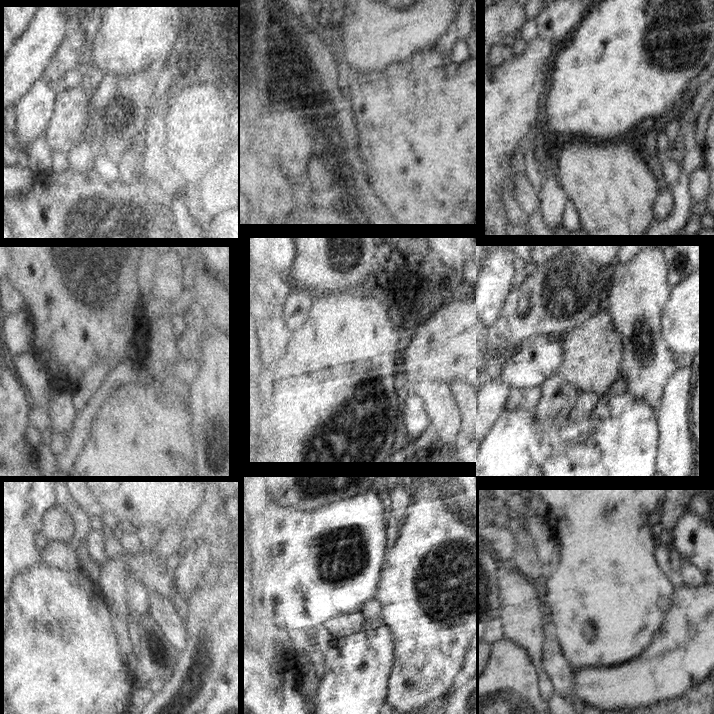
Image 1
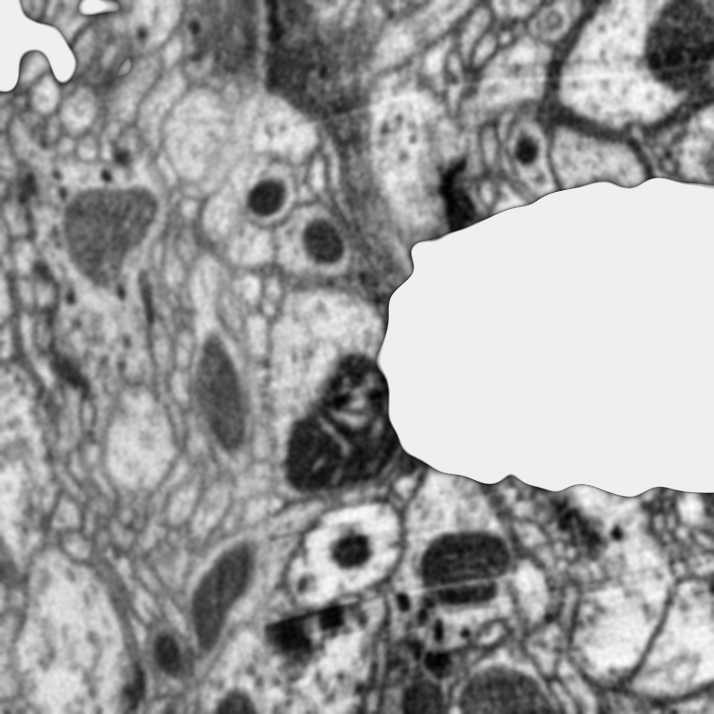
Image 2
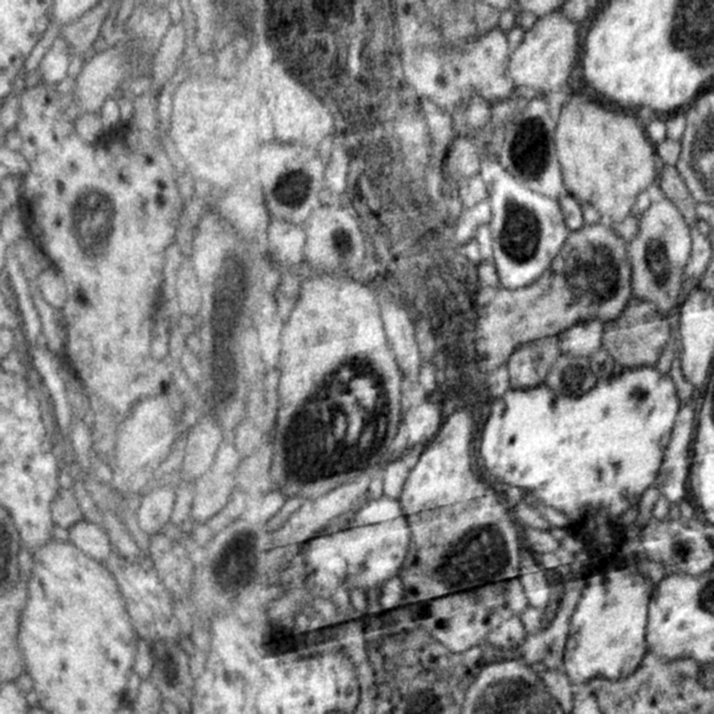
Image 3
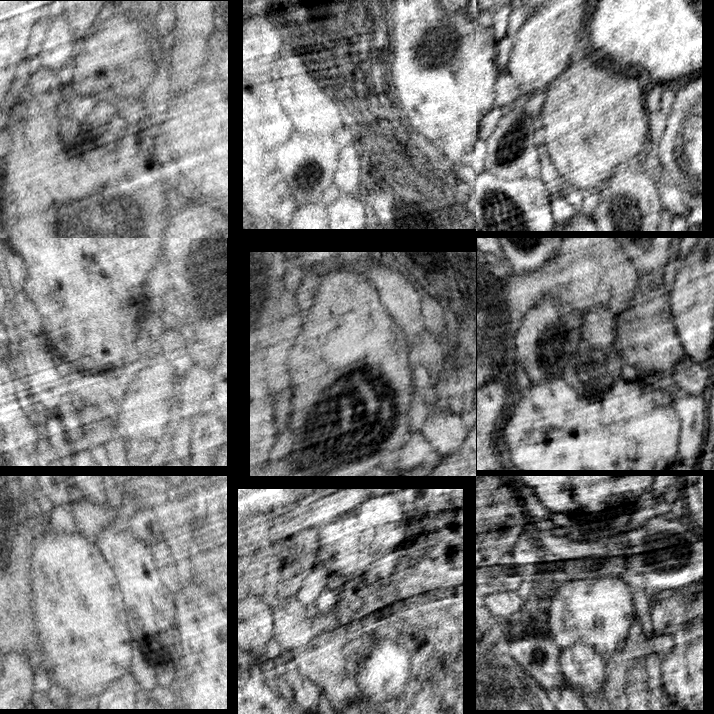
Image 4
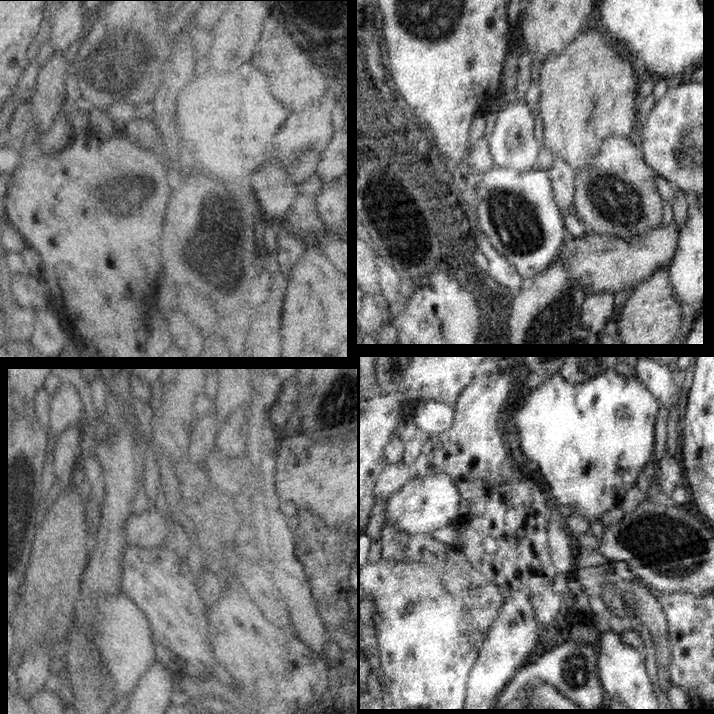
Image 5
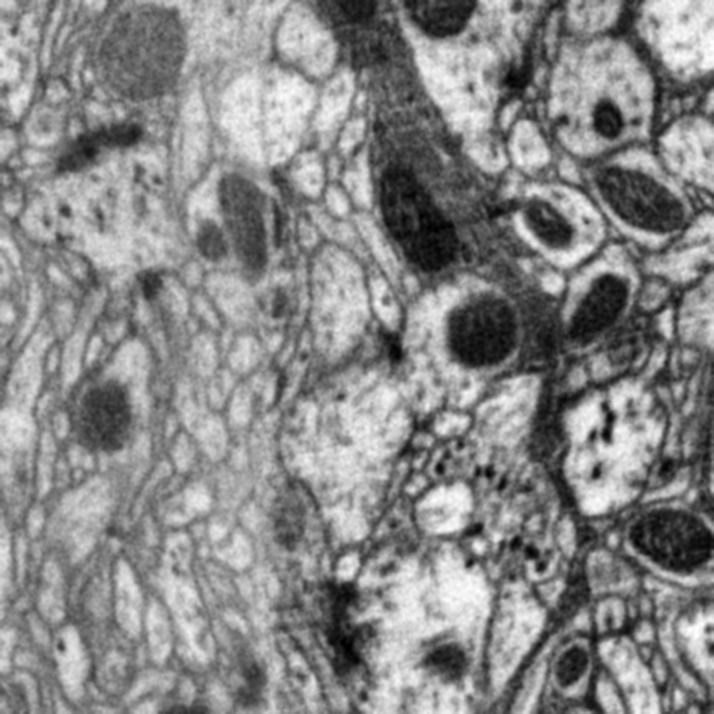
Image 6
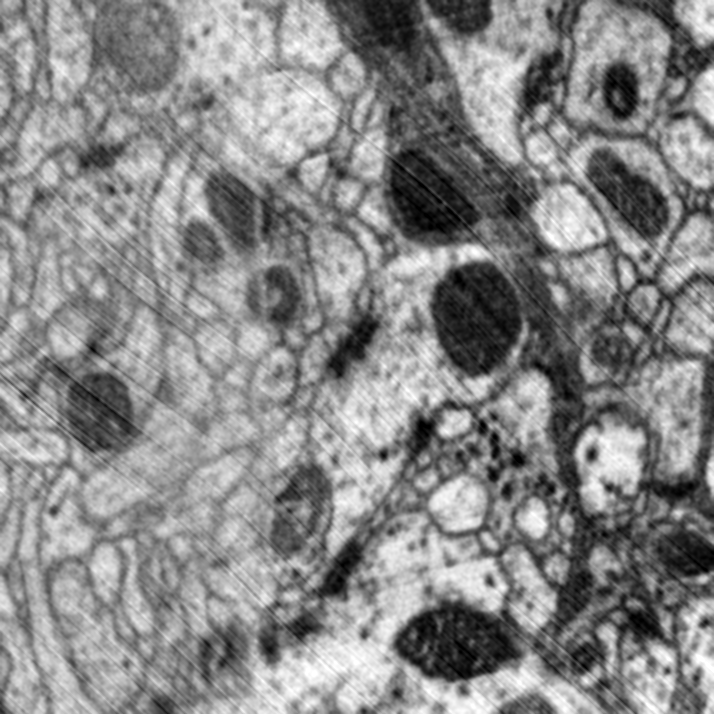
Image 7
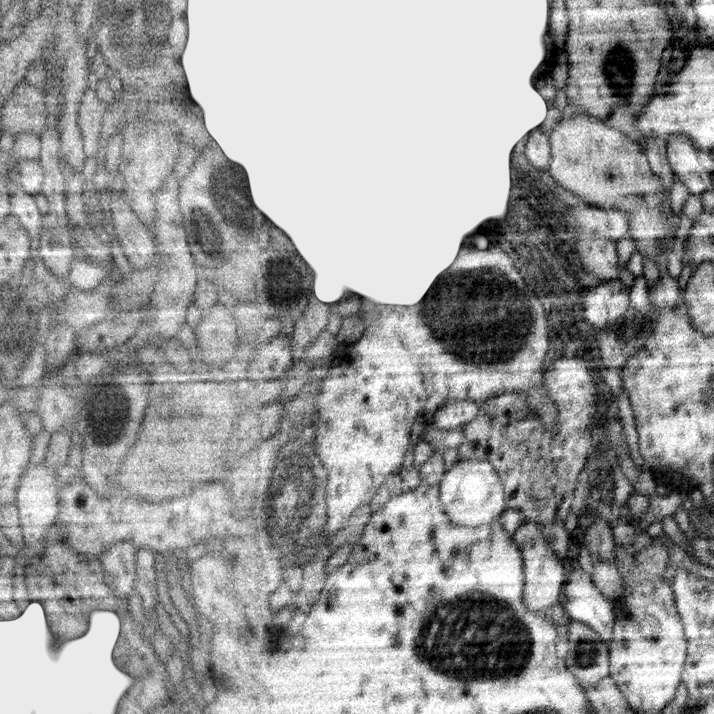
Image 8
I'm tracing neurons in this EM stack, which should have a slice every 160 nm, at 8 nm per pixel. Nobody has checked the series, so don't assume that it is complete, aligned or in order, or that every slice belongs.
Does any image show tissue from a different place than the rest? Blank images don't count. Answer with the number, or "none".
none

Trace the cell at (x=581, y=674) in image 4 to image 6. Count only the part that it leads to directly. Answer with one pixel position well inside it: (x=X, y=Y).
(x=620, y=654)

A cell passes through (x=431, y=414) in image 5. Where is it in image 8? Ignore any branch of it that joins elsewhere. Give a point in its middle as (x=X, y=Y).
(x=458, y=413)

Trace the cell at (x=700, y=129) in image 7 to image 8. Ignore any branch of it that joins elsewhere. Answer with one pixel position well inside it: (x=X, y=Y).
(x=682, y=152)

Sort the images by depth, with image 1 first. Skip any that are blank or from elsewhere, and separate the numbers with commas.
1, 2, 3, 4, 5, 6, 7, 8

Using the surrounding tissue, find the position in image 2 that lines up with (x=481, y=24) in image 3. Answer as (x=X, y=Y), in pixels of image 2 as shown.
(x=478, y=15)

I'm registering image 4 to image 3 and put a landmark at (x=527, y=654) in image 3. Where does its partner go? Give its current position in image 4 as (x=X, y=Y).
(x=502, y=629)

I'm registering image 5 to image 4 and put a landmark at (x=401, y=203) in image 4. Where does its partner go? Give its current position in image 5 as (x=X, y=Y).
(x=382, y=200)

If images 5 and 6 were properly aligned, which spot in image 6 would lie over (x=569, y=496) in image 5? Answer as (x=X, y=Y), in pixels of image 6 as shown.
(x=575, y=498)

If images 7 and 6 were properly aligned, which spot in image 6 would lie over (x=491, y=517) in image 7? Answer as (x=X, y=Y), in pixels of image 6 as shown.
(x=496, y=514)

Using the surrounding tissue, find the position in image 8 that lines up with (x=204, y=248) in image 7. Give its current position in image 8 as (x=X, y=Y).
(x=205, y=245)

